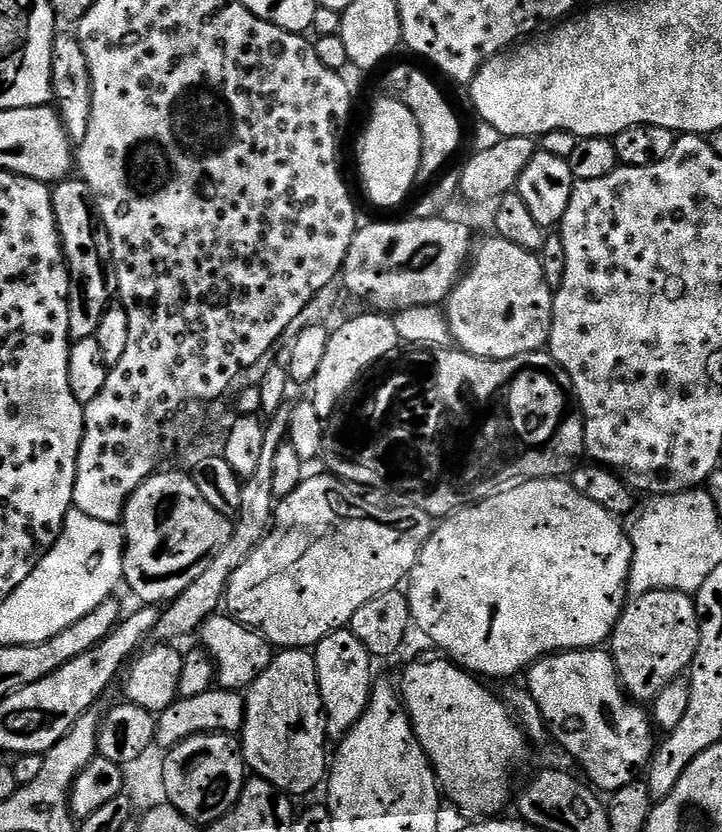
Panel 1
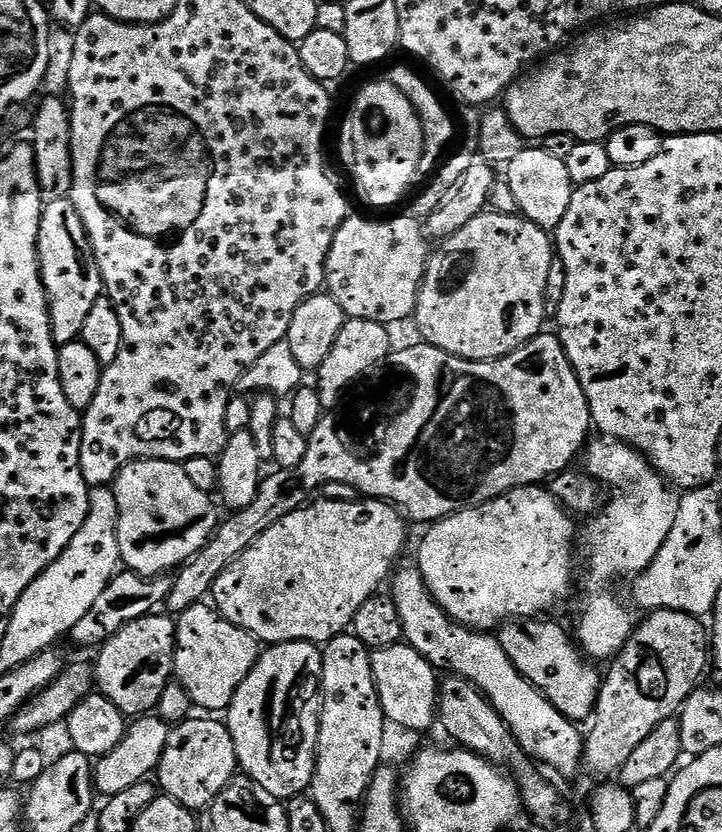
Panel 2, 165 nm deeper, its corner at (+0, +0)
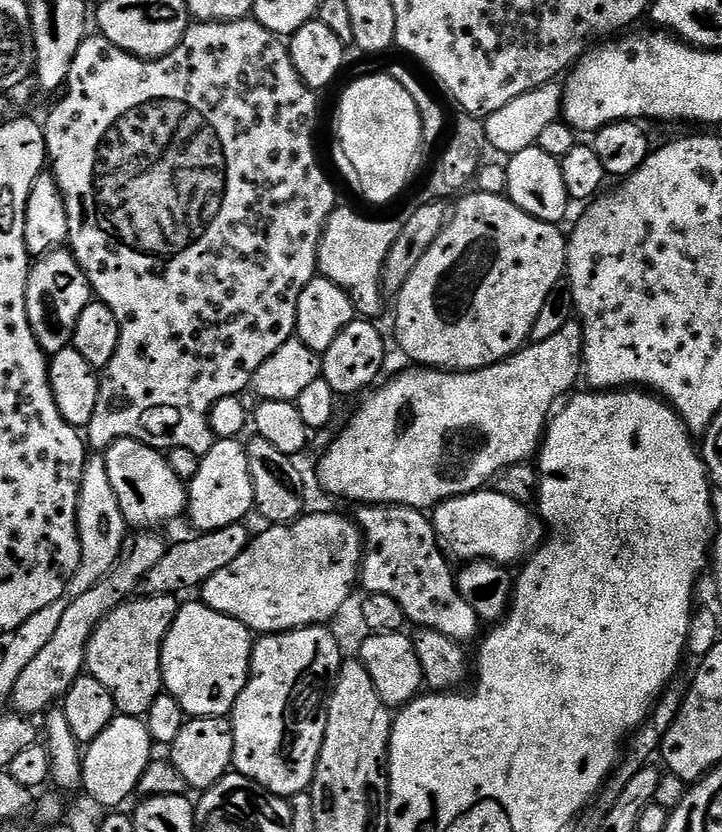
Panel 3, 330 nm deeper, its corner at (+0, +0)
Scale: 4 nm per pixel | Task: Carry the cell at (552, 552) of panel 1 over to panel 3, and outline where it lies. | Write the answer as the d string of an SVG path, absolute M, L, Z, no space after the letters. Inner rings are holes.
M499 490L488 491L471 492L465 496L456 496L452 500L444 500L441 504L437 504L431 513L430 519L436 528L436 539L453 561L471 562L486 559L493 564L509 566L508 564L514 563L520 555L521 557L525 555L524 543L528 540L528 512L524 508L527 507L521 501L510 498Z

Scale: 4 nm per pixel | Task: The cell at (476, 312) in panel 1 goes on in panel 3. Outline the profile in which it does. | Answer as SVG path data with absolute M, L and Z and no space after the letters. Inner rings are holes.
M472 190L461 195L456 202L456 209L453 212L451 209L445 226L441 229L436 241L422 253L420 260L414 266L414 270L406 278L406 282L395 297L395 300L397 299L396 340L400 343L401 350L412 359L409 361L413 365L453 372L472 372L476 368L485 368L491 364L496 364L512 355L513 352L520 351L522 345L529 339L532 323L538 318L546 298L565 279L568 267L568 241L565 233L559 232L561 229L557 225L547 224L545 220L539 220L530 214L526 214L513 200L509 200L507 195L495 196L479 190Z

